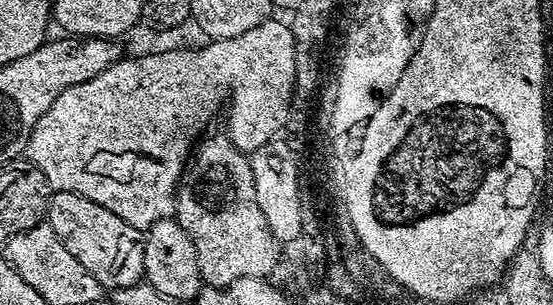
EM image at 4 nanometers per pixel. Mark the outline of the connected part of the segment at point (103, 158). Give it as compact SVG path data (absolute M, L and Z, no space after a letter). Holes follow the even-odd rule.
M273 21L260 22L249 32L243 32L241 36L206 41L204 43L206 46L201 46L198 50L161 50L158 54L141 54L138 58L125 56L121 61L111 64L111 68L99 72L99 76L95 76L83 84L75 84L71 88L67 88L67 92L63 92L63 96L59 96L59 100L55 100L55 104L51 104L51 108L47 108L47 112L43 112L43 116L39 116L39 124L35 124L29 137L28 161L36 166L39 172L43 172L50 191L62 190L63 192L75 192L79 196L87 196L87 200L95 200L95 204L103 204L103 208L111 208L111 212L115 212L115 216L127 220L127 224L139 228L142 232L147 232L159 220L173 218L177 204L177 187L187 169L187 163L191 158L191 147L194 145L193 129L203 125L220 108L221 102L229 102L227 137L243 151L252 152L259 149L263 144L272 142L288 127L289 107L295 98L299 73L297 41L293 39L292 29L286 23L284 26L281 22ZM173 102L189 102L189 106L177 106L173 110Z

